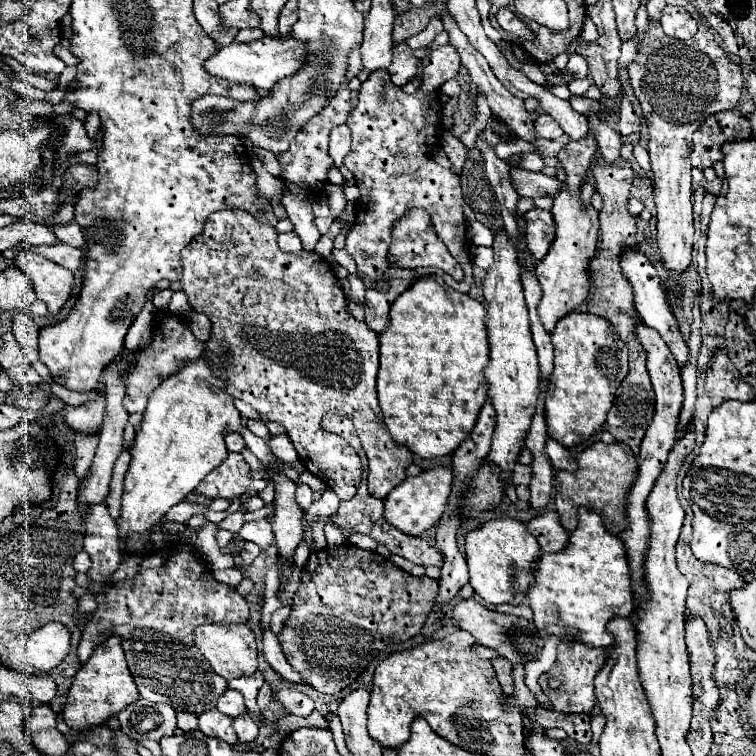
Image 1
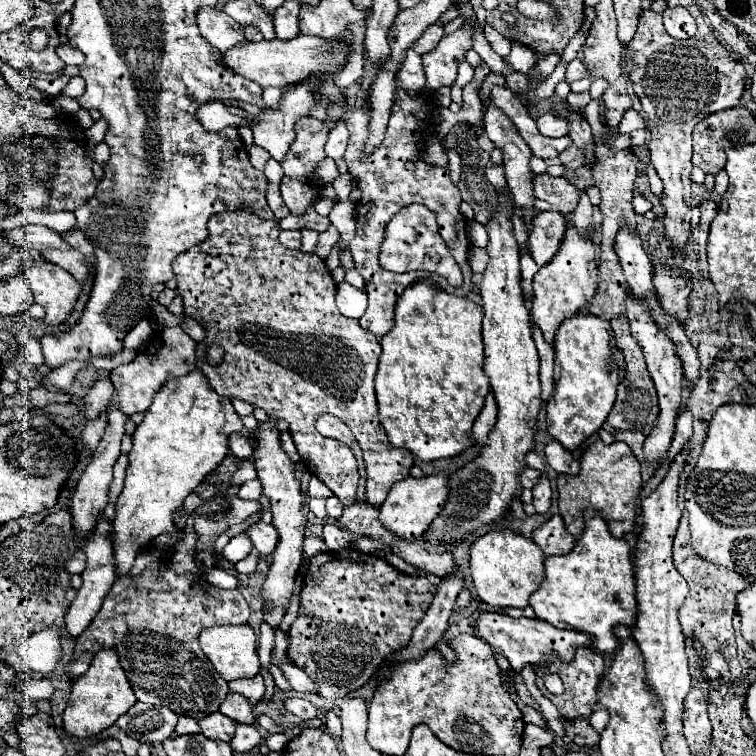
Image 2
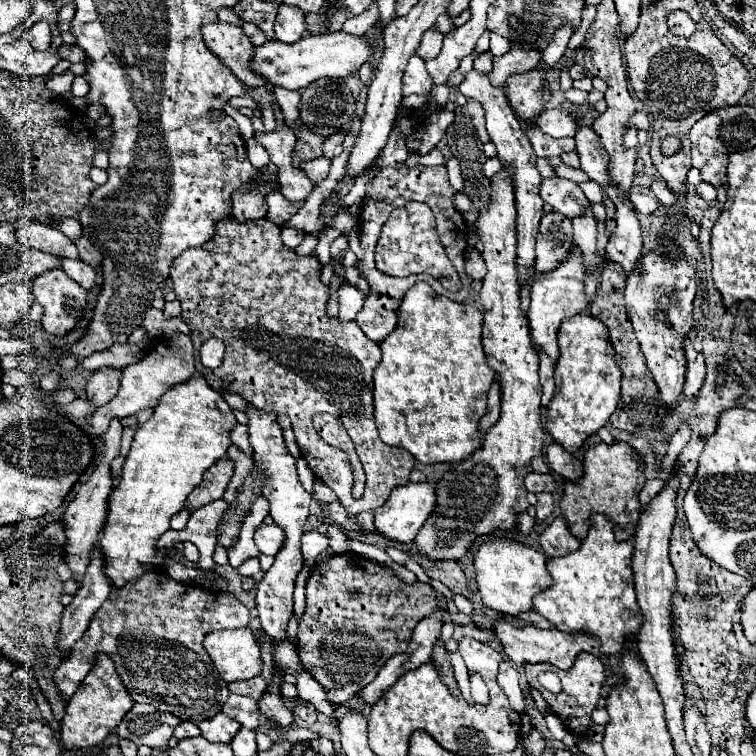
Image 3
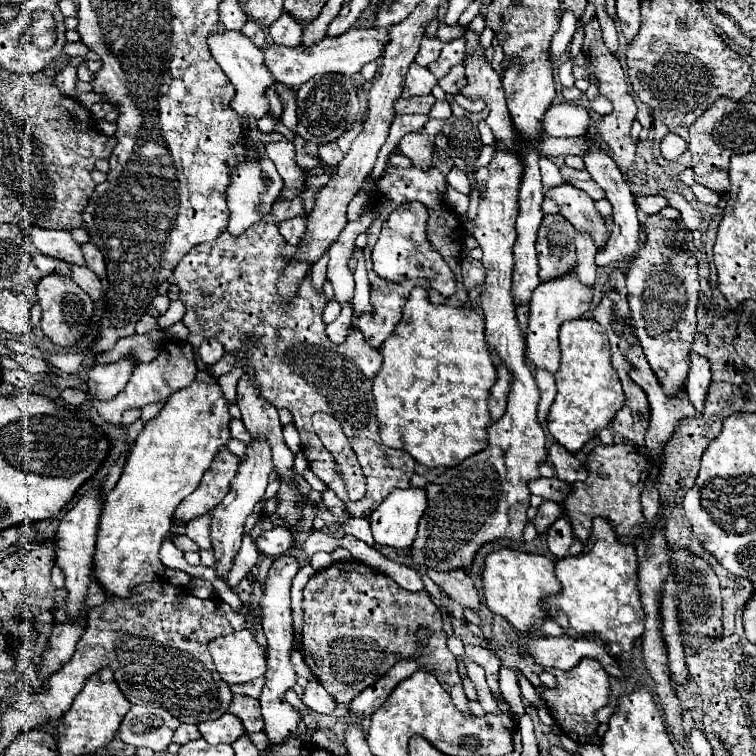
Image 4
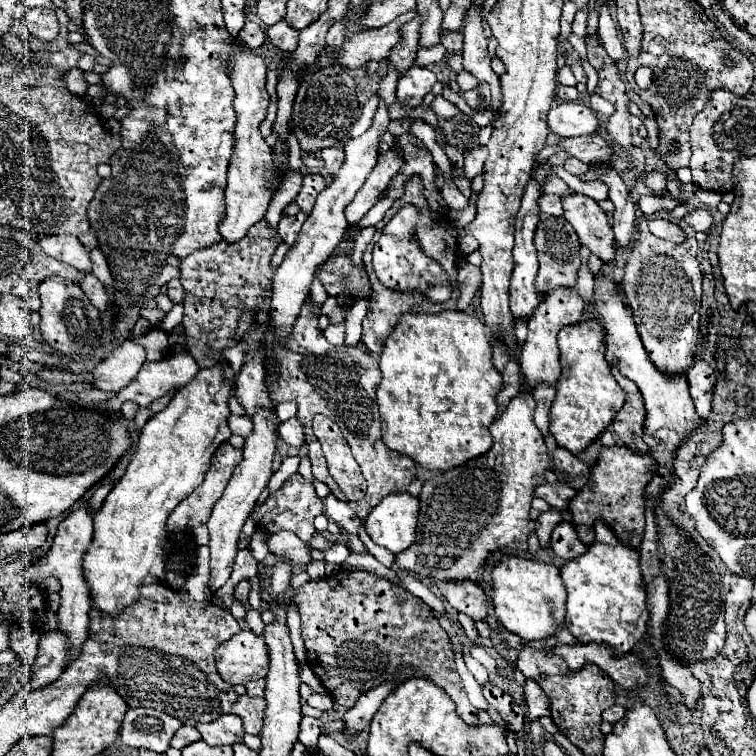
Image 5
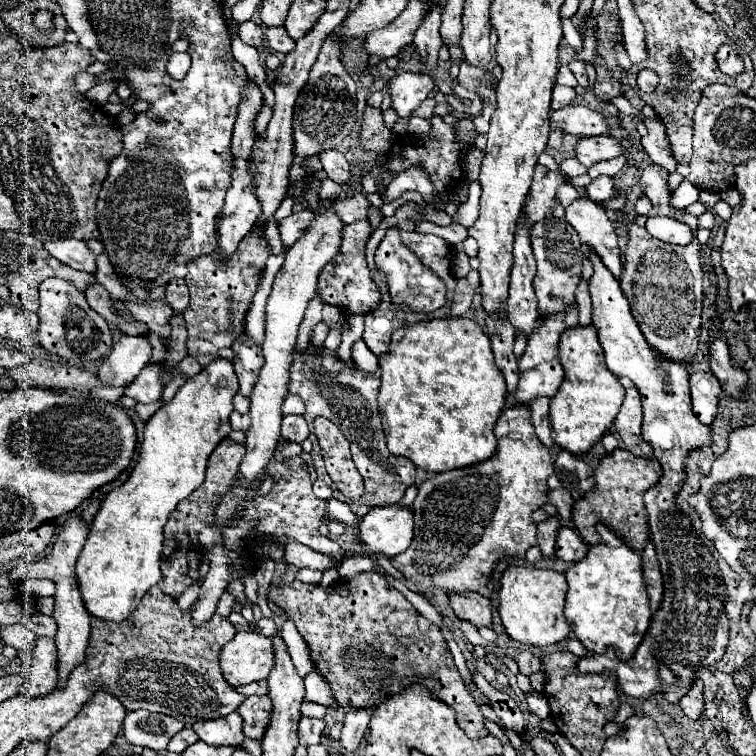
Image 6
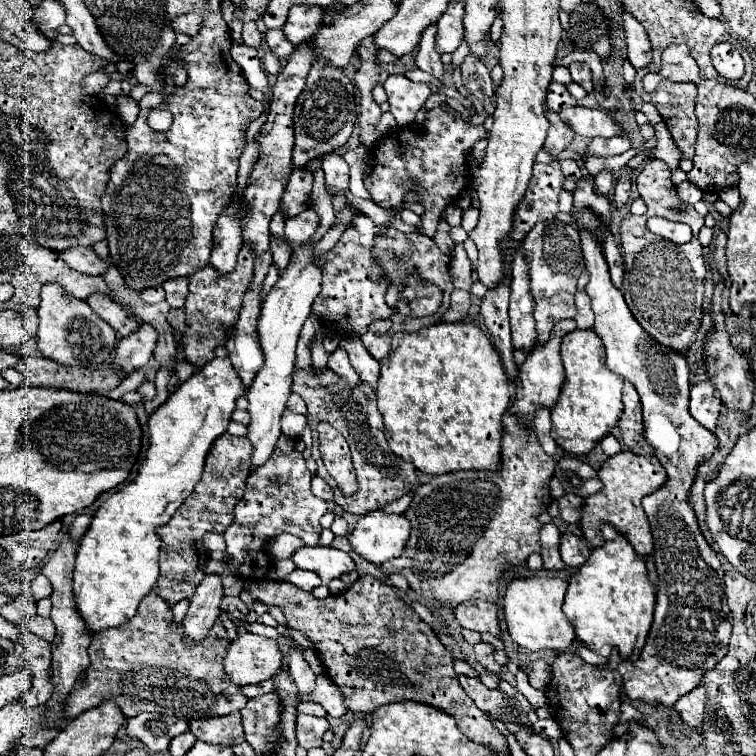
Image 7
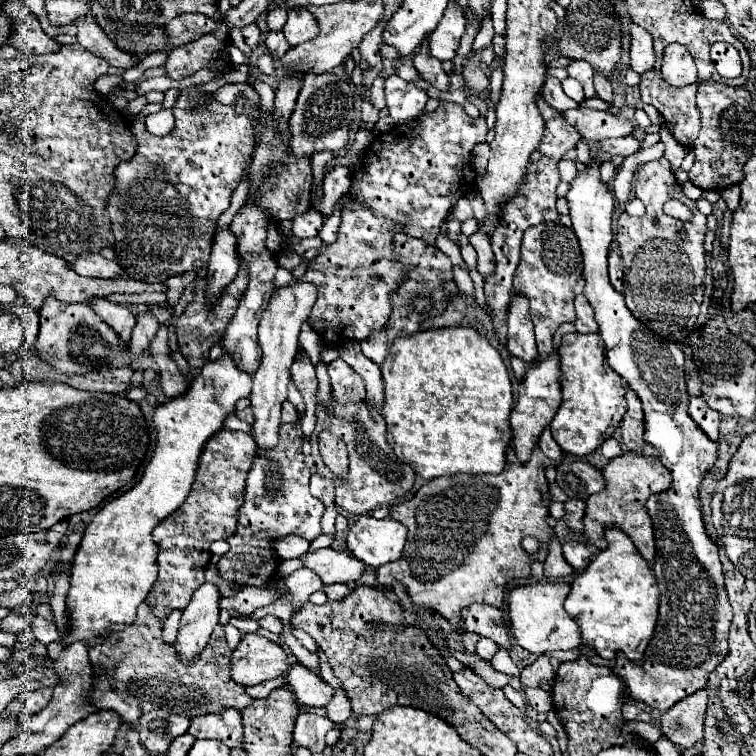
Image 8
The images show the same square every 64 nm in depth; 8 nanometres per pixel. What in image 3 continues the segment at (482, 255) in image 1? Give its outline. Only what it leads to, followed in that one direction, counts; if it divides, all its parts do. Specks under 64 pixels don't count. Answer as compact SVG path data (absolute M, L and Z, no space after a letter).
M476 250L466 254L466 276L470 280L482 280L486 276L486 264L484 264L480 252L476 252Z

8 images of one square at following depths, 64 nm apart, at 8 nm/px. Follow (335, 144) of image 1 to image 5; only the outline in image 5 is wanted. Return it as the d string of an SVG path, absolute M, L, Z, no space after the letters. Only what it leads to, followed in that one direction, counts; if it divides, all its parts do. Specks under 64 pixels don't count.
M324 148L320 152L322 160L324 160L324 166L326 166L326 172L330 176L336 176L338 174L338 168L342 168L342 160L344 160L344 150L342 148Z

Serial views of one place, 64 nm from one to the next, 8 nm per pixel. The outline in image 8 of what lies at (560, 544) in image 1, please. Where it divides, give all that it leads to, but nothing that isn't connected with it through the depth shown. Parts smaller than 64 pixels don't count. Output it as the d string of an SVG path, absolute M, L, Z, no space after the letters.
M566 542L564 544L564 558L572 568L584 570L592 560L592 552L582 542Z

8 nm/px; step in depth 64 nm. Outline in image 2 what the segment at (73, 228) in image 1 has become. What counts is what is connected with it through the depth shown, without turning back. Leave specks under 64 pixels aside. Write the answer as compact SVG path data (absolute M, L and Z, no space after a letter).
M72 230L70 234L64 234L64 240L78 252L82 252L86 258L94 258L94 248L92 244L82 236L80 230Z

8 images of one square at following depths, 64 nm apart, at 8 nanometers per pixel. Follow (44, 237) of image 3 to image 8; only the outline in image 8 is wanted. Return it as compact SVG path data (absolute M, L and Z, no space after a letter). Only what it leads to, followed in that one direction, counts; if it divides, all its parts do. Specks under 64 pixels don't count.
M88 254L78 258L72 264L72 270L80 276L92 276L92 278L116 278L122 274L122 268L114 260L106 260L100 254Z

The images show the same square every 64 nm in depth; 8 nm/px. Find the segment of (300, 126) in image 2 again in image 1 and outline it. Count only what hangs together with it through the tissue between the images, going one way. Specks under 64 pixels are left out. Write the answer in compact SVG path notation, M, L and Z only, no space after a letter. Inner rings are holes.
M354 48L354 52L350 54L350 60L348 60L348 74L346 78L354 78L358 76L358 72L362 72L362 54L360 54L360 48ZM346 82L346 84L342 84L342 88L338 88L336 96L330 100L330 104L318 116L314 116L306 124L302 124L296 140L292 140L290 148L278 158L278 162L282 166L282 180L284 182L300 184L310 190L320 190L322 186L326 186L326 182L328 182L326 172L334 164L328 154L328 134L334 126L340 126L346 122L348 112L350 112L350 96L348 94L350 92L348 92L348 82Z

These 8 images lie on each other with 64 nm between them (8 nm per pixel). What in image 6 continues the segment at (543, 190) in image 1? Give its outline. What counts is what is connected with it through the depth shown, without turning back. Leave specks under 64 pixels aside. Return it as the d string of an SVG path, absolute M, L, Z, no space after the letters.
M578 198L566 208L566 220L578 232L582 244L596 250L606 268L616 280L622 278L622 260L618 248L618 236L604 208L590 198Z

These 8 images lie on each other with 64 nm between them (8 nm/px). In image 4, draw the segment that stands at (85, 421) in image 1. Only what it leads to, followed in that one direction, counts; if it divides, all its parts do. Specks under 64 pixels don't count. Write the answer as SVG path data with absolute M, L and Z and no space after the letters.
M132 352L118 362L92 366L88 378L88 392L98 400L114 398L128 384L134 366L136 366L136 358Z

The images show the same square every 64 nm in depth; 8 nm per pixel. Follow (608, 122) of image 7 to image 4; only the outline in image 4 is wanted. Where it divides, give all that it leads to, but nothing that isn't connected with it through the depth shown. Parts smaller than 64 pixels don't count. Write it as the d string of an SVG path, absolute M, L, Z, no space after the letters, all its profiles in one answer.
M564 102L550 106L544 114L544 132L548 136L584 136L590 130L590 114L584 106Z

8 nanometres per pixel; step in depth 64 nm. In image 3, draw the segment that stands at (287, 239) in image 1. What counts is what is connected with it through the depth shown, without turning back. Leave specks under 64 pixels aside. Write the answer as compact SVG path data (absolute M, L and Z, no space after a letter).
M282 226L282 240L288 248L296 248L302 242L302 236L306 236L304 230L294 226Z

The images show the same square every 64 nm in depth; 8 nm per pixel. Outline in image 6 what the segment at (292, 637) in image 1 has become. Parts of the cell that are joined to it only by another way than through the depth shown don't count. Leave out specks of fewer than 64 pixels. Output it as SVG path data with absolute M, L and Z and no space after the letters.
M362 572L354 580L338 582L332 588L320 588L302 582L270 586L266 598L268 602L280 606L286 612L286 616L296 624L300 636L310 646L310 656L314 660L316 670L322 674L322 678L326 678L332 694L336 696L342 708L370 708L412 684L422 684L434 698L454 708L458 726L466 732L466 736L480 740L488 734L488 728L484 726L486 718L478 704L472 700L470 692L466 690L464 680L460 678L454 666L454 658L446 648L448 644L440 628L436 628L424 616L420 616L414 610L414 606L404 598L404 594L392 588L384 576L376 572Z

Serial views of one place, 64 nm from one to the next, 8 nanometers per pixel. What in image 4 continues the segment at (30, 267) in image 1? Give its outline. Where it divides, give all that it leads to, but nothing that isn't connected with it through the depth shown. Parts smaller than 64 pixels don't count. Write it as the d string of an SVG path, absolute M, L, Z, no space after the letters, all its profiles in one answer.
M52 274L38 282L38 298L42 306L42 320L40 320L42 332L62 348L76 346L76 342L82 336L86 336L84 332L88 332L90 318L94 314L94 302L90 300L90 296L78 284L74 284L72 278Z

